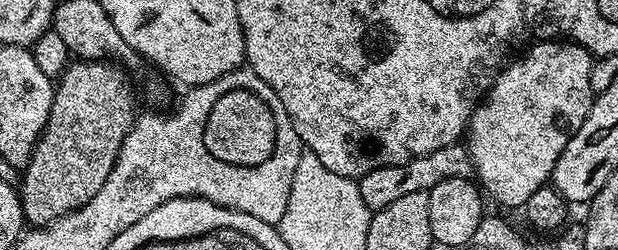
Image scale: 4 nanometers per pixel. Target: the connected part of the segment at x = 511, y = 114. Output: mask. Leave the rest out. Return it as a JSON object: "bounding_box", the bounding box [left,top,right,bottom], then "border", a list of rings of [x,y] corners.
{"bounding_box":[465,39,592,209],"border":[[[547,39],[544,43],[533,44],[527,55],[520,59],[512,58],[498,72],[500,75],[496,77],[495,84],[471,113],[465,132],[467,155],[471,158],[474,174],[479,174],[477,183],[486,198],[496,199],[503,207],[522,209],[525,201],[529,201],[529,196],[537,193],[537,189],[541,189],[550,180],[551,171],[557,165],[557,157],[561,157],[573,133],[581,129],[581,121],[585,121],[591,108],[592,52],[586,51],[581,43],[566,42]]]}

